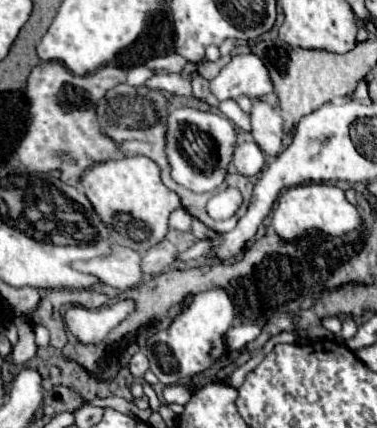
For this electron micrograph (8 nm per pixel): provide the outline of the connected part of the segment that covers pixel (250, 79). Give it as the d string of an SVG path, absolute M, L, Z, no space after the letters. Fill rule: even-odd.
M249 52L231 58L217 78L211 80L211 92L219 100L237 100L241 94L249 98L261 98L273 92L273 82L269 82L269 70L265 70L261 58Z

